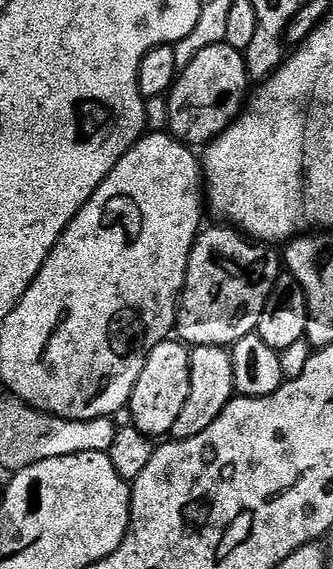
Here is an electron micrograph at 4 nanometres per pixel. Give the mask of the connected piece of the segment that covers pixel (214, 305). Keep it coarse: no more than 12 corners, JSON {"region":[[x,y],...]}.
{"region":[[232,225],[193,243],[175,335],[256,332],[283,259]]}

